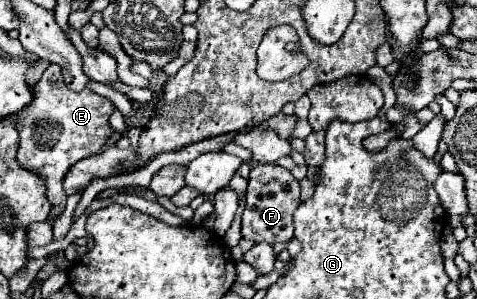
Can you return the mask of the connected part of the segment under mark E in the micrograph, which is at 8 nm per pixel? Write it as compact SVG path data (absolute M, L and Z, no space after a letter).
M50 64L46 68L46 72L42 74L40 82L34 86L34 92L38 92L38 96L34 96L34 104L30 104L30 108L22 108L22 112L18 112L18 132L20 132L20 148L18 148L18 162L22 168L26 170L34 170L38 176L42 176L48 184L48 196L56 194L60 196L60 204L54 206L66 206L66 192L62 188L64 176L66 172L82 158L86 156L94 156L98 152L102 152L108 144L108 138L114 134L114 128L110 126L108 118L114 112L114 104L90 90L82 90L82 92L72 92L70 88L66 88L64 84L64 76L62 76L62 68L58 64Z

